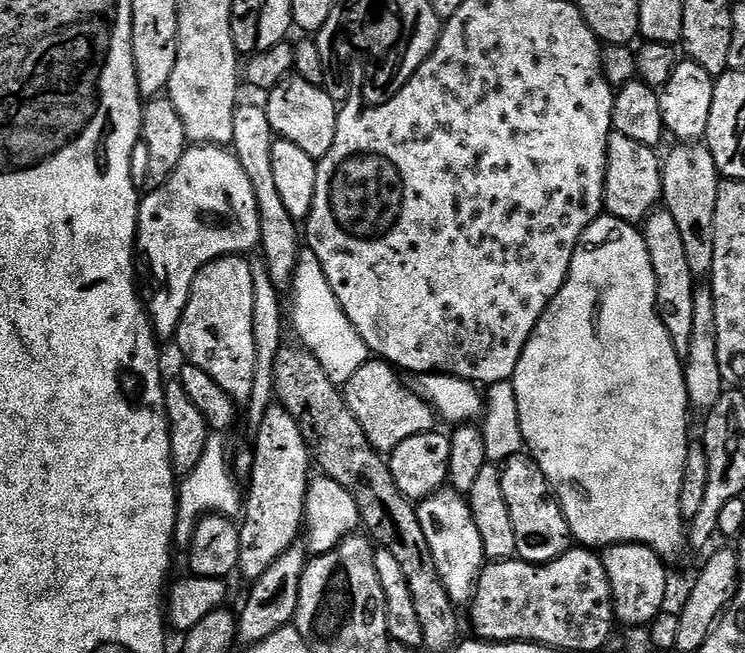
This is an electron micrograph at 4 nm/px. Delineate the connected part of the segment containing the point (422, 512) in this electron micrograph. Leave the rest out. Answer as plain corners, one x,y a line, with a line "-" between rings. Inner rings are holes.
445,486
419,501
416,513
418,522
422,522
422,534
426,534
430,554
434,554
438,578
442,578
442,586
446,586
446,594
450,594
453,604
467,605
476,593
476,581
480,579
480,570
486,563
482,538
478,534
478,526
474,526
467,499

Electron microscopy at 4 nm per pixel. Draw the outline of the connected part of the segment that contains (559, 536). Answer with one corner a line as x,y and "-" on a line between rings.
527,454
511,456
499,465
500,477
502,478
502,495
506,498
506,507
510,509
510,519
514,522
514,535
518,538
518,550
516,556
531,564
545,564
554,562
562,554
566,554
573,547
572,531
566,522
564,512
560,509
560,501
556,499
556,493
548,485
546,474
532,461

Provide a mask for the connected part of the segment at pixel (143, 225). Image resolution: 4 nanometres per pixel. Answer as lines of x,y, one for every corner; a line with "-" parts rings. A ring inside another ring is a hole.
198,144
195,146
189,146
186,151
182,154
182,162
178,162
178,166
172,171
172,173
168,176
168,179
164,181
163,184
153,187
151,189
152,193
149,194
149,196
145,195
143,199
141,199
140,202
140,213
138,214
138,226
136,227
136,250
139,256
139,259
142,261
144,259
144,264
146,267
149,268
150,271
152,271
152,281
149,282
148,288
152,293
147,293
146,296
146,307
148,309
148,317
152,319
152,328
154,331
156,331
157,337
161,341
169,340
171,341
173,337
176,335
176,331
180,329
180,323
182,322
182,314
186,310
186,306
188,305
188,299
190,298
190,294
192,293
192,287
194,286
194,278
200,271
206,267
208,263
211,262
211,260
219,260
222,256
238,256
241,254
248,254
248,251
251,250
251,248
255,249
257,245
260,243
260,215
258,214
258,198
254,198
254,186
250,186
250,178
246,178
246,170
242,170
242,162
238,162
238,158
236,157
236,153
229,150
227,147
221,146
219,144

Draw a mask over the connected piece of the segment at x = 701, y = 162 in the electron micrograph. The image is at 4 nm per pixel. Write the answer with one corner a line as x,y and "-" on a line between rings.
676,146
676,149
662,160
664,173
663,207
673,216
678,225
678,231
682,237
682,243
686,250
686,263
690,265
692,275
697,278
707,277
714,266
714,206
718,202
718,190
720,189
721,174
714,166
714,158
707,146

